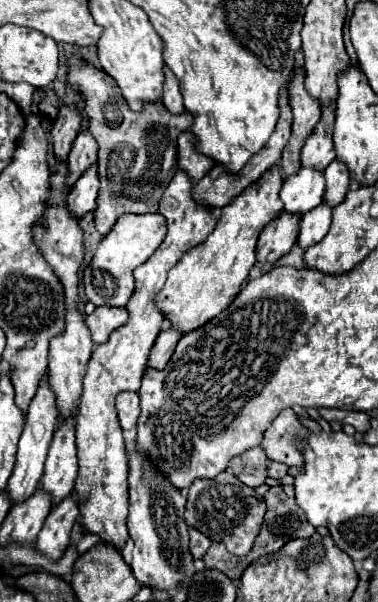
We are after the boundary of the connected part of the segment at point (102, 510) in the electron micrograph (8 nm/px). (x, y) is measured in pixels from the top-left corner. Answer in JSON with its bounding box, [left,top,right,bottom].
[74,170,216,550]

